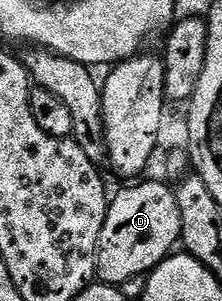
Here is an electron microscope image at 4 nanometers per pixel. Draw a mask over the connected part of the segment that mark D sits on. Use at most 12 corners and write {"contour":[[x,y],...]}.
{"contour":[[165,183],[110,198],[97,279],[148,276],[180,244],[181,210]]}

